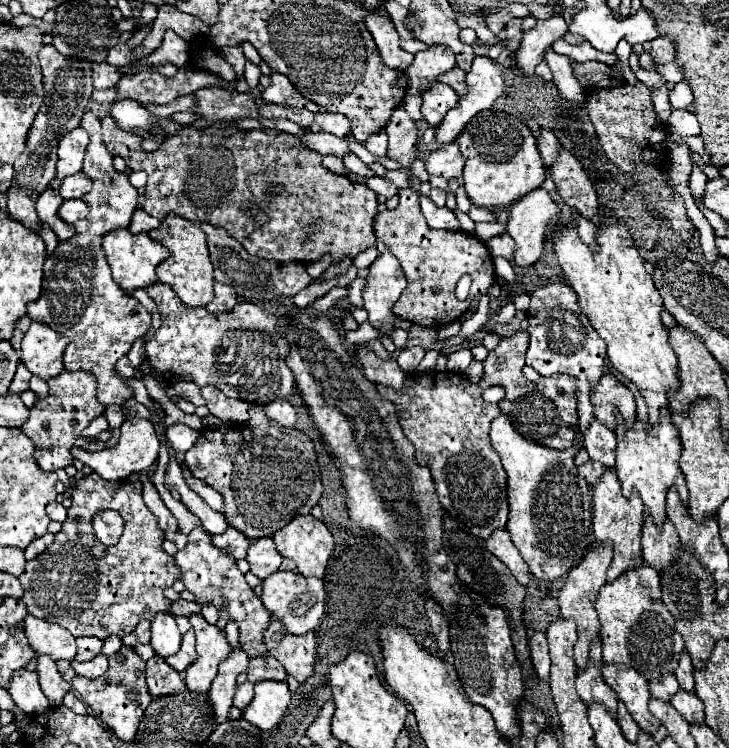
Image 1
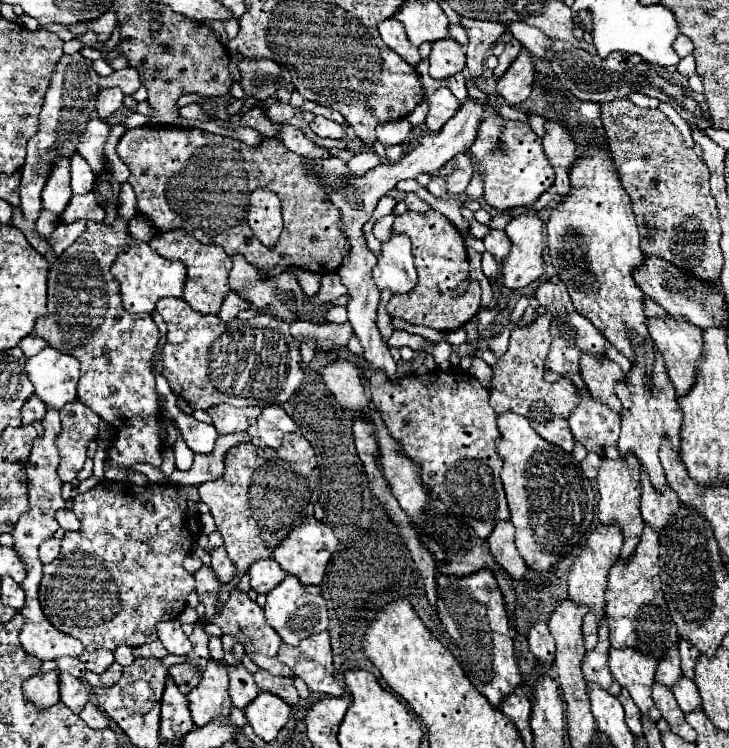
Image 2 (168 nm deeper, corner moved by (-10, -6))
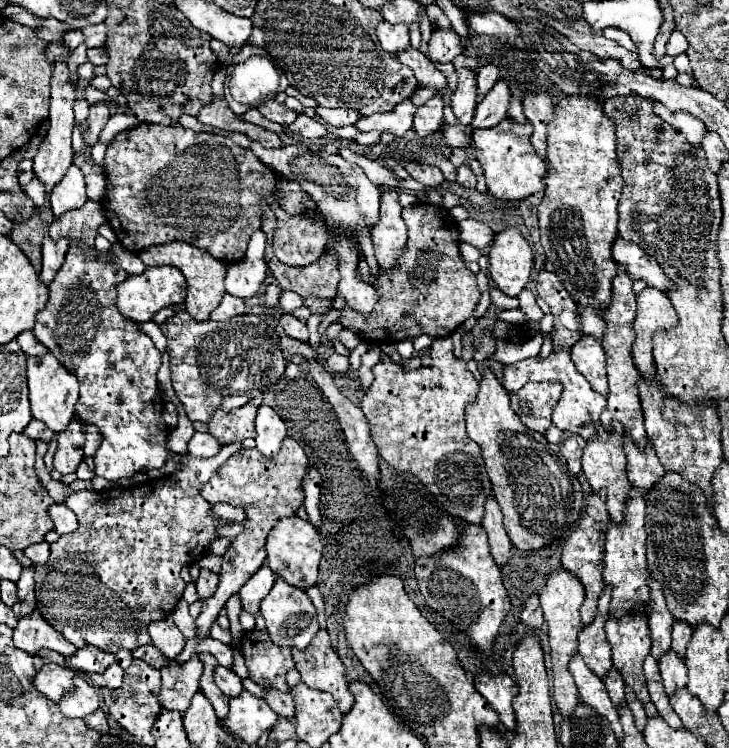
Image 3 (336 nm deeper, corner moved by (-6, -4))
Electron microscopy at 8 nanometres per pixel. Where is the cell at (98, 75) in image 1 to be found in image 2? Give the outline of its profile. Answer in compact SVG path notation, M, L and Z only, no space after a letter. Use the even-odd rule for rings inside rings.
M120 88L100 90L98 100L96 100L96 114L100 116L100 120L108 120L122 106L122 98L124 94Z

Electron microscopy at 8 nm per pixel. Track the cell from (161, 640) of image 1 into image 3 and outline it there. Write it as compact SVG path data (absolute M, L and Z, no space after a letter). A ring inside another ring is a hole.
M164 618L164 620L152 622L148 626L148 634L152 638L152 644L158 650L162 650L162 654L168 656L170 660L174 660L182 652L182 648L184 648L184 636L176 628L172 618Z

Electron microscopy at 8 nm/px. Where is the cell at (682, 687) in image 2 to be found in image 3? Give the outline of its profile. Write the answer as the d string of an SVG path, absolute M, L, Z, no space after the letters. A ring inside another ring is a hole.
M672 650L666 656L662 656L660 674L662 674L662 682L664 682L668 696L672 696L676 690L686 688L688 668L686 668L684 660L678 660L678 656L672 654Z

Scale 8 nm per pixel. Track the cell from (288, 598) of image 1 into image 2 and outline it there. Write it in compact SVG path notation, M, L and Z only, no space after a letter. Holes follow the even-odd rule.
M286 576L284 582L280 582L268 596L264 614L268 624L278 632L278 636L290 644L298 646L302 638L308 638L310 634L324 632L328 628L328 614L326 614L326 602L322 596L312 596L304 590L304 586L294 576Z

